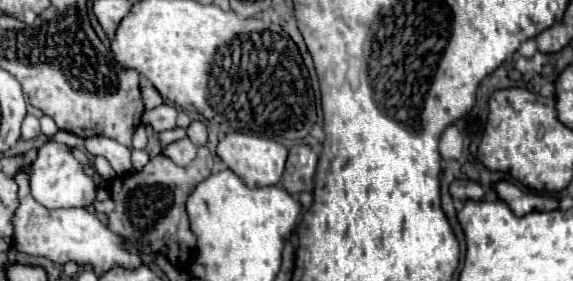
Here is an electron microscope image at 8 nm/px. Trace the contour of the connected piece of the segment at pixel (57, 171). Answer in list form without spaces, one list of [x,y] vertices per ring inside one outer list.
[[[46,141],[40,149],[36,159],[20,167],[20,171],[28,173],[30,179],[30,191],[32,197],[44,205],[46,209],[68,209],[68,207],[88,207],[96,199],[96,181],[84,171],[84,165],[72,155],[68,145],[56,143],[56,141]]]

